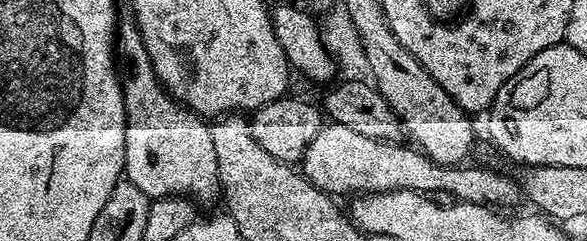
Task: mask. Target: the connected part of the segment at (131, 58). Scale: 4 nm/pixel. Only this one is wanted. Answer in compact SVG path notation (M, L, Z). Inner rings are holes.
M133 18L122 19L115 32L115 67L121 81L125 103L125 171L124 179L131 181L150 198L184 196L194 202L218 199L219 162L215 162L215 142L211 142L211 127L202 117L178 104L166 92L151 66L151 58L143 46L143 38Z

